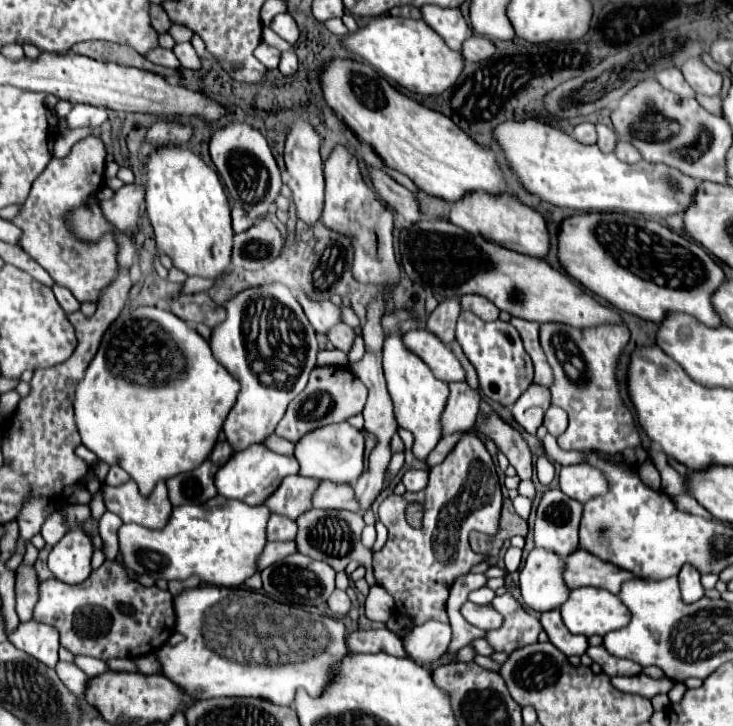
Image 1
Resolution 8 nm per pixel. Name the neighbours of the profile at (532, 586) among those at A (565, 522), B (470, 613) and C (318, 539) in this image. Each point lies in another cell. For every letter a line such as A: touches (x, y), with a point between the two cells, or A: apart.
A: touches (550, 550)
B: apart
C: apart

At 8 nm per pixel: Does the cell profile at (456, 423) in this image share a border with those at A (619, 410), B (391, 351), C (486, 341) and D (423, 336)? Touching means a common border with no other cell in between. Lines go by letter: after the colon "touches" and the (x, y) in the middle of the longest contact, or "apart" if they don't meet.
A: apart
B: touches (444, 410)
C: touches (481, 393)
D: touches (456, 381)

